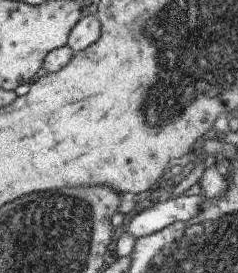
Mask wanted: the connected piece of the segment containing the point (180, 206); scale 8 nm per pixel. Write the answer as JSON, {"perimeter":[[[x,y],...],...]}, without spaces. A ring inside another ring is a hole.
{"perimeter":[[[201,193],[199,196],[188,197],[183,195],[156,203],[129,219],[129,223],[124,224],[125,229],[119,229],[116,236],[126,234],[136,238],[144,238],[159,232],[173,222],[187,221],[196,213],[200,213],[206,199]]]}

